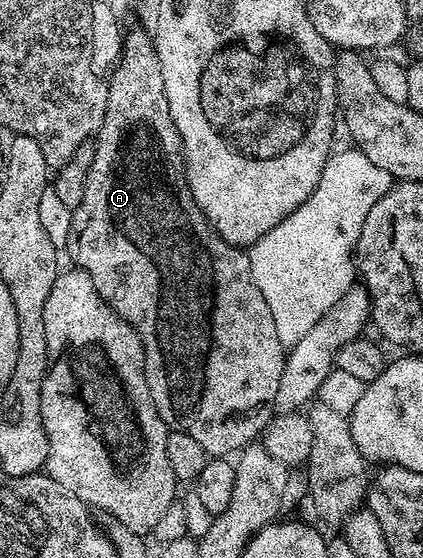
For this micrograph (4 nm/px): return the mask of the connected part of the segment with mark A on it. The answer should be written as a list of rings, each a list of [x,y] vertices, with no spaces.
[[[141,28],[128,31],[125,44],[121,47],[121,59],[109,77],[109,93],[107,94],[107,110],[103,118],[101,131],[95,137],[96,150],[94,162],[90,164],[87,175],[87,186],[83,200],[77,208],[72,209],[73,221],[70,224],[69,245],[67,254],[76,267],[83,269],[95,282],[95,290],[139,334],[141,345],[145,351],[145,373],[147,386],[151,390],[151,398],[155,402],[155,410],[159,410],[159,418],[172,431],[189,434],[203,446],[203,450],[213,458],[229,458],[250,447],[253,440],[262,435],[265,425],[271,419],[271,405],[279,390],[279,378],[283,378],[283,366],[287,355],[286,345],[282,344],[275,330],[275,318],[271,318],[271,306],[267,306],[267,298],[259,294],[259,286],[251,278],[251,262],[248,251],[228,244],[222,236],[209,225],[209,219],[203,214],[201,207],[189,189],[189,178],[185,172],[185,151],[181,149],[179,130],[175,130],[175,122],[171,118],[171,110],[167,106],[167,90],[163,90],[163,66],[159,66],[159,54],[153,45],[152,35]]]

